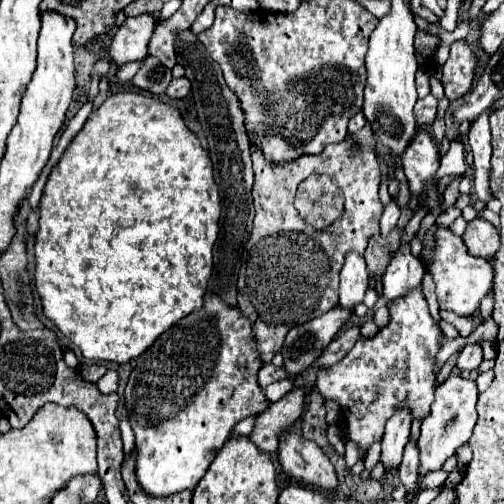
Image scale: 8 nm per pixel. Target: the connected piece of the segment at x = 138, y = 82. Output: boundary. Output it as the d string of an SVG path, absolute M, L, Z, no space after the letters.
M153 56L145 58L145 64L131 80L133 86L147 90L147 92L153 92L153 94L163 94L167 90L169 82L171 82L171 70L161 66L161 62Z

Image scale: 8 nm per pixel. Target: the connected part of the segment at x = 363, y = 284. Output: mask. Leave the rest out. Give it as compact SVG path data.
M347 254L343 270L341 270L341 286L339 286L339 304L343 308L355 308L363 302L367 292L369 274L365 268L365 260L359 254Z

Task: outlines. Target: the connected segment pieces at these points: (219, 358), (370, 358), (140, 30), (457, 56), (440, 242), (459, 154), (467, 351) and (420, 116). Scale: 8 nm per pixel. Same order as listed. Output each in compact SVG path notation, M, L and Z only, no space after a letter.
M205 294L201 310L185 316L165 334L161 334L151 348L147 348L133 366L125 388L125 406L129 424L135 432L135 476L145 494L153 498L167 498L175 492L195 490L217 448L223 446L233 426L267 408L265 394L257 384L257 372L263 366L257 346L253 342L251 322L239 310L225 306L215 294Z
M421 288L411 290L403 298L391 300L387 306L391 312L391 320L385 328L381 328L373 338L359 338L341 362L337 362L329 368L321 368L317 374L317 390L321 392L321 396L325 400L333 400L341 406L341 414L347 422L347 430L345 430L347 440L355 442L363 456L367 454L367 450L375 442L381 442L383 432L385 432L385 422L397 410L409 408L411 418L421 420L421 422L429 416L431 404L435 400L435 386L437 386L435 356L441 350L441 344L445 340L443 330L439 328L439 324L429 314L429 308L427 308L427 302L421 294Z
M141 14L135 18L127 18L123 26L117 30L111 42L111 58L117 64L127 64L133 60L141 60L149 52L149 40L153 36L155 28L155 16L153 14Z
M457 40L451 44L451 56L441 70L441 82L445 88L445 96L449 100L457 100L473 88L477 66L479 58L465 40Z
M435 226L435 246L431 252L431 260L427 262L427 270L431 272L435 286L437 286L437 298L439 298L439 308L455 312L459 316L471 318L477 310L481 300L493 290L493 280L495 280L495 268L491 260L477 258L469 254L465 242L461 236L453 234L445 226Z
M457 136L447 154L441 158L441 170L439 170L439 178L445 178L445 176L453 176L453 174L463 174L467 170L467 164L465 164L465 146L463 146L463 140L461 136Z
M467 344L461 352L459 352L459 358L457 358L457 368L459 370L465 370L465 372L471 372L475 370L483 360L483 348L479 344Z
M429 94L415 104L415 118L419 124L433 124L437 118L437 100Z

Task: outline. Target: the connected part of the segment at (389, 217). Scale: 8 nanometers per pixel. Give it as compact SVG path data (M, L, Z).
M391 202L389 206L383 208L383 216L381 216L381 234L383 236L389 236L395 226L397 226L397 220L399 220L399 208L395 202Z

